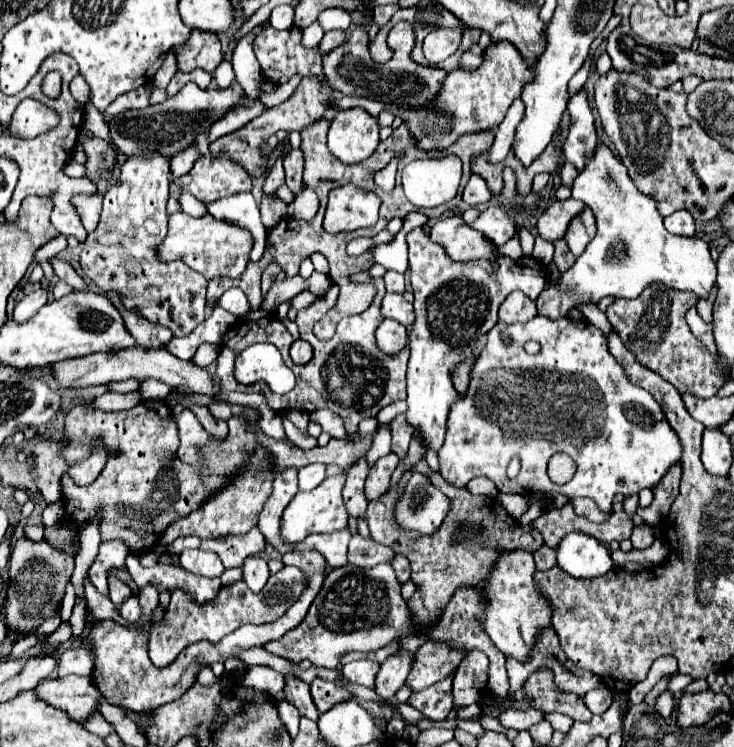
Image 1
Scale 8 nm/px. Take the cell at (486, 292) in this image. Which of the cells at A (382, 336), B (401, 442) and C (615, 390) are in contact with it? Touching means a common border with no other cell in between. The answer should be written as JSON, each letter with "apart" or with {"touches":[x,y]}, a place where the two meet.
{"A":{"touches":[407,335]},"B":{"touches":[408,422]},"C":{"touches":[447,421]}}

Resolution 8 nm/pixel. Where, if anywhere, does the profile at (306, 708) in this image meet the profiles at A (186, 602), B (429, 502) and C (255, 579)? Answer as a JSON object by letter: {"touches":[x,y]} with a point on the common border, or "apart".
{"A":"apart","B":"apart","C":"apart"}

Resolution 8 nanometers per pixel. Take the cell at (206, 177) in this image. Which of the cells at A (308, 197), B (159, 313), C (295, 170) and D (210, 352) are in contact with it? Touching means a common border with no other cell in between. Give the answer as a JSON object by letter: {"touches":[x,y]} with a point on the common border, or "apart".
{"A":"apart","B":{"touches":[168,197]},"C":"apart","D":"apart"}

